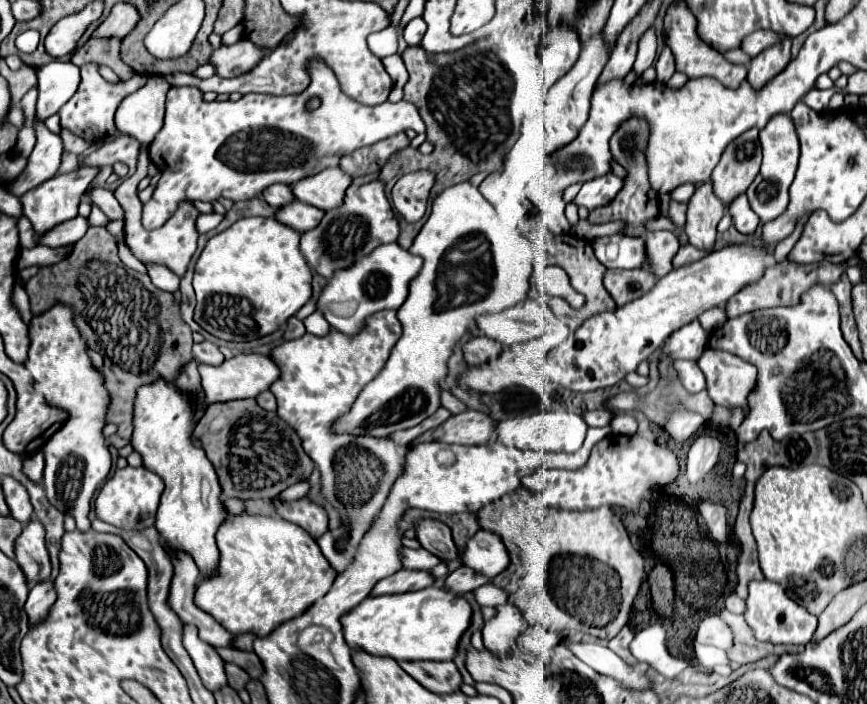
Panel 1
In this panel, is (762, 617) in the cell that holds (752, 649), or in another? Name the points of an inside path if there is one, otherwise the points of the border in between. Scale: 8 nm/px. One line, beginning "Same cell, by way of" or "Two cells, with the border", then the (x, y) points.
Two cells, with the border (743, 615), (745, 622), (751, 627), (755, 638), (759, 642), (768, 642), (774, 645), (806, 645)

